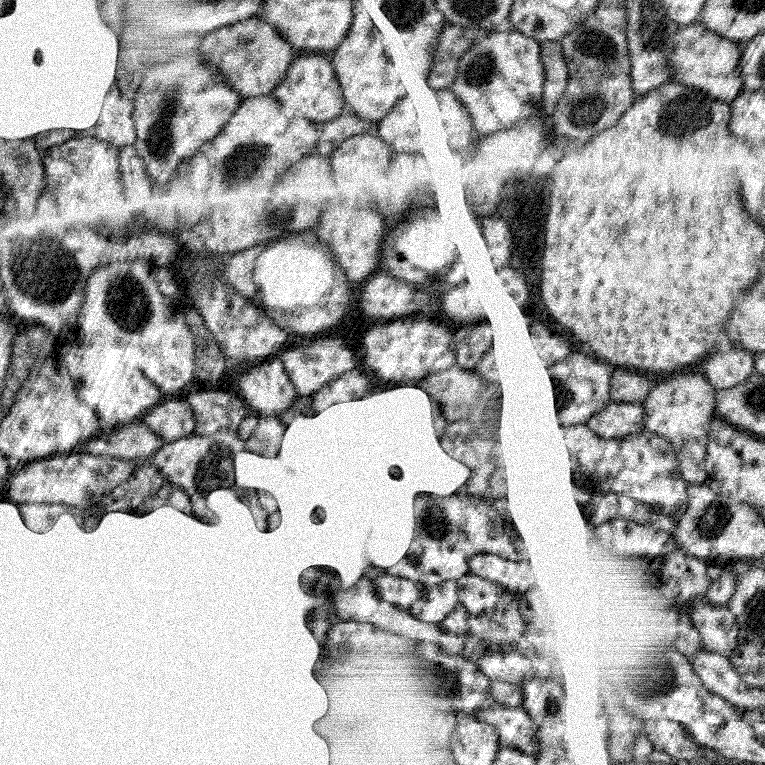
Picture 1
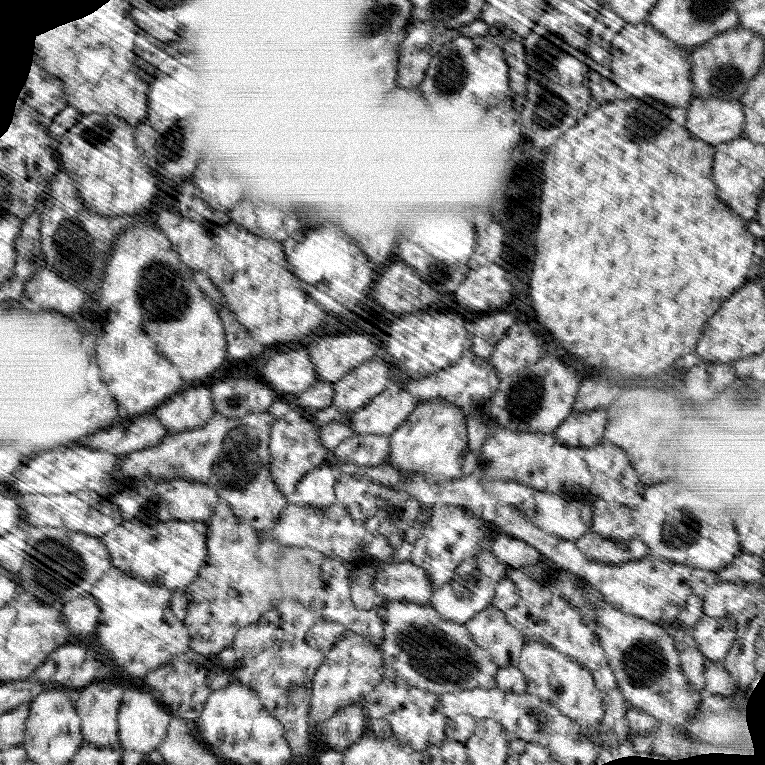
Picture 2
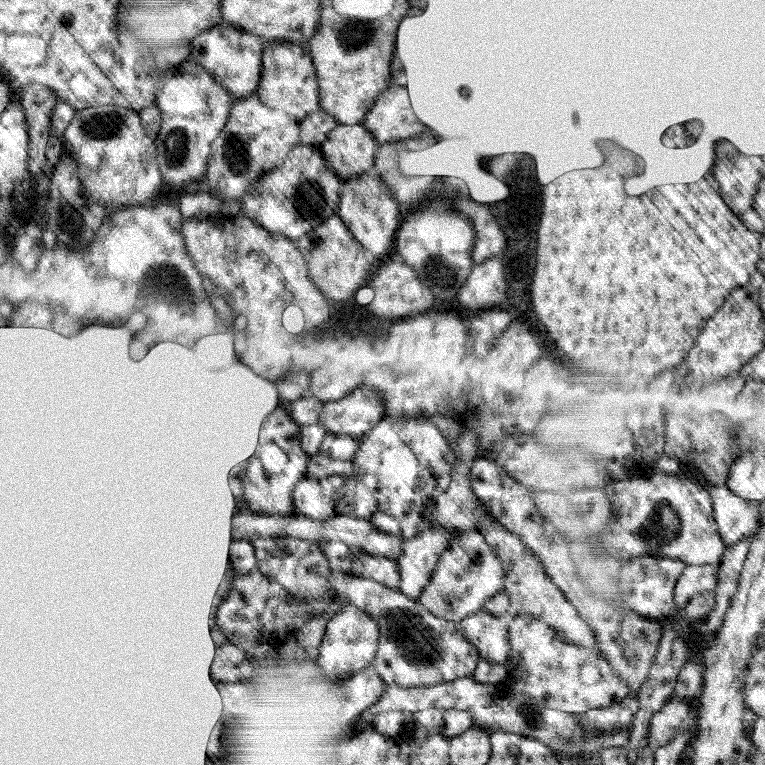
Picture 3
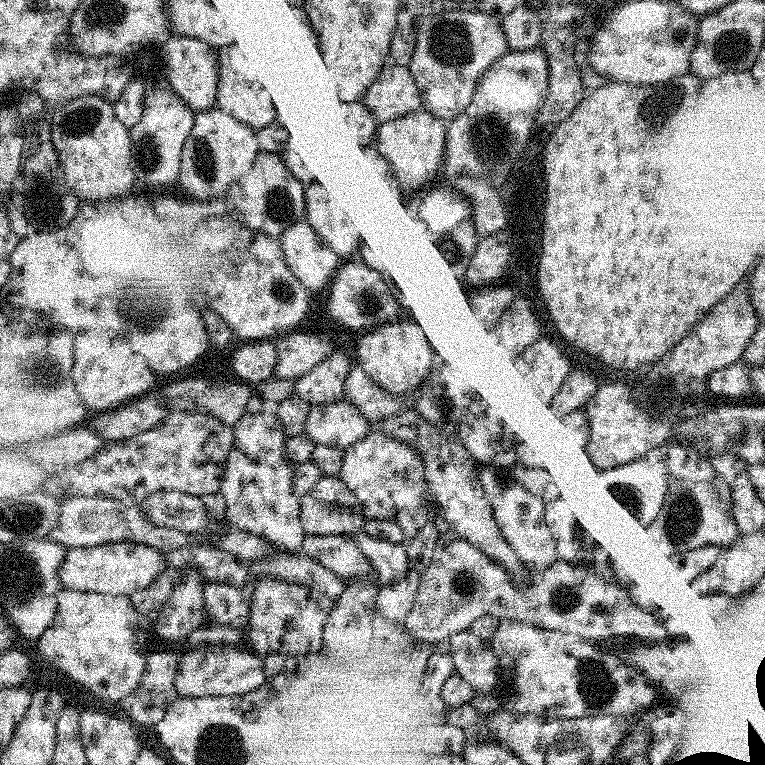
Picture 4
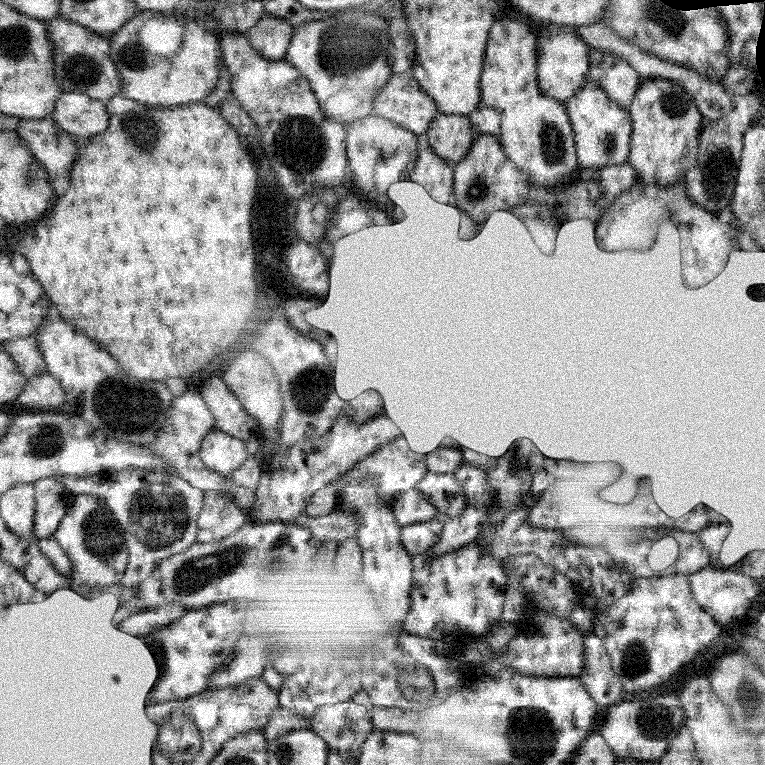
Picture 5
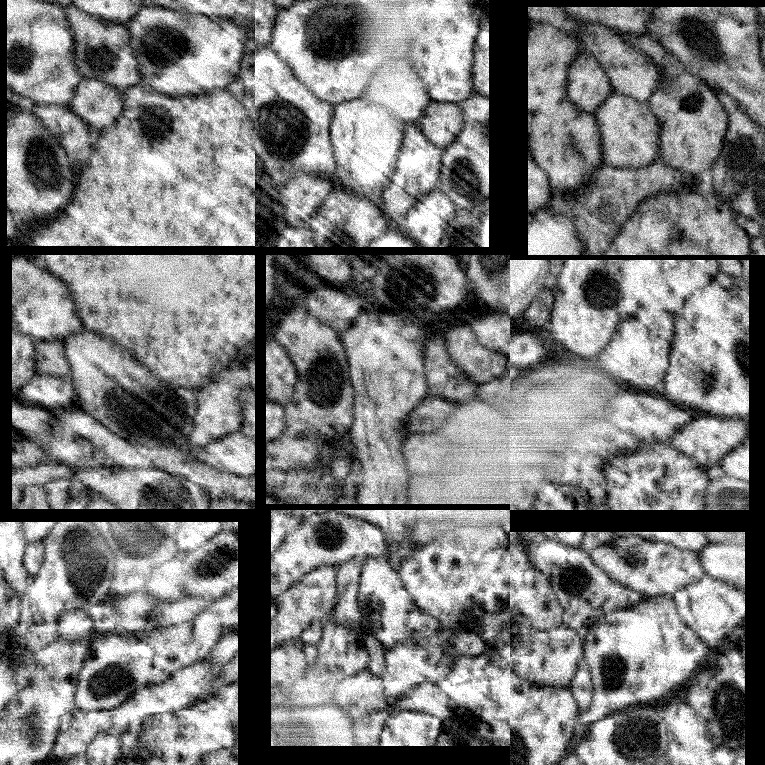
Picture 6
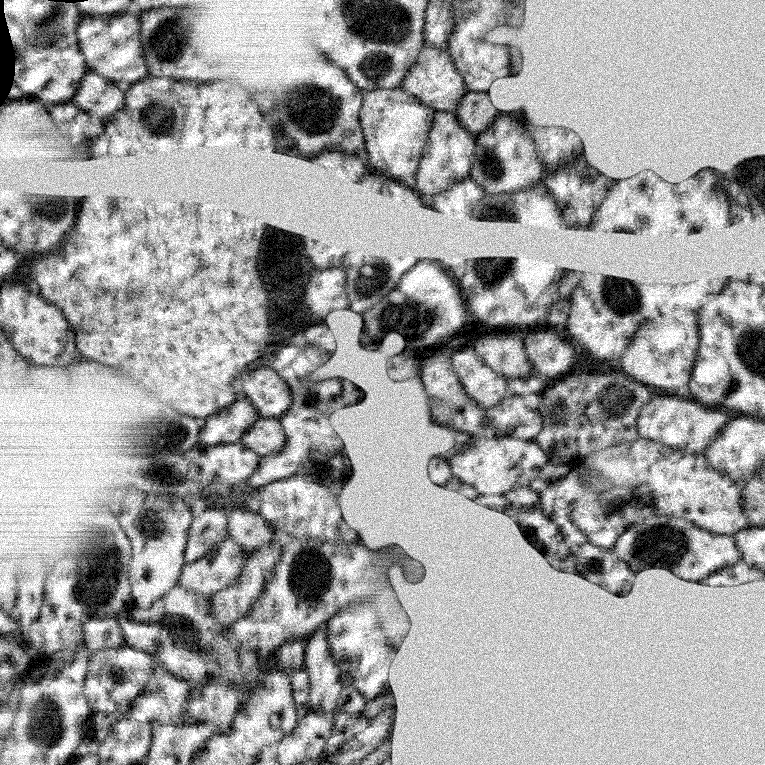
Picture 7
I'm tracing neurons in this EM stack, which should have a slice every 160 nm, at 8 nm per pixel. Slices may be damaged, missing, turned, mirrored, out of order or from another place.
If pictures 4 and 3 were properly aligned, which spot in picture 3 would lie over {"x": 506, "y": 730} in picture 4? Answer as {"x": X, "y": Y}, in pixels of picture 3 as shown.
{"x": 523, "y": 710}

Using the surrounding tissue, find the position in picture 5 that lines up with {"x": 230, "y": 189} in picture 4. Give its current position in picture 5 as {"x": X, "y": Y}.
{"x": 520, "y": 179}

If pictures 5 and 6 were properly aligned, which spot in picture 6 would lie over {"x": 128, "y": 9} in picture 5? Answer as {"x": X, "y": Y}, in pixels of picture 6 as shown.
{"x": 135, "y": 0}

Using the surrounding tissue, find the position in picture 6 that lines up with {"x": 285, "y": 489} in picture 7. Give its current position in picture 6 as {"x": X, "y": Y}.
{"x": 295, "y": 478}

